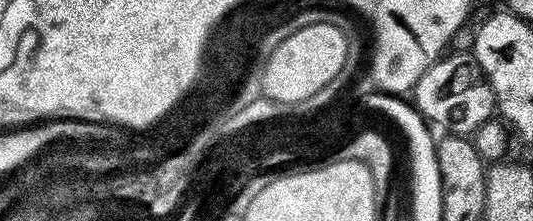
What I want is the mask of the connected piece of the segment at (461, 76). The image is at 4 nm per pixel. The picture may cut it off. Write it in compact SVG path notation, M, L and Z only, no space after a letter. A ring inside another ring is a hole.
M470 52L459 53L456 57L447 55L436 62L417 83L413 92L413 104L432 126L438 127L440 125L441 128L448 129L446 132L451 135L474 135L497 113L495 93L488 85L487 78L483 76L483 68L479 66L478 61Z

